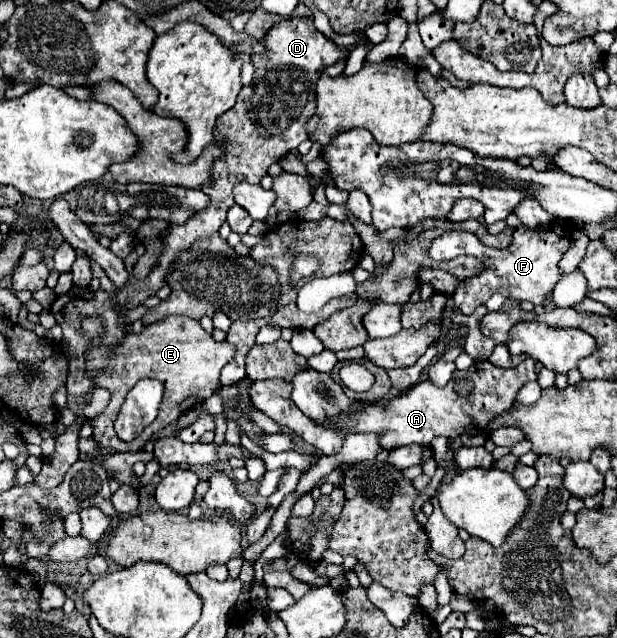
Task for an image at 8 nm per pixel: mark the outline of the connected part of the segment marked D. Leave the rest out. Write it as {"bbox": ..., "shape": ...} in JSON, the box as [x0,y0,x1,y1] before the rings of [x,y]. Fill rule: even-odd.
{"bbox":[164,16,366,250],"shape":[[[302,16],[286,18],[274,24],[266,32],[264,44],[268,50],[260,56],[252,56],[252,64],[256,68],[252,84],[242,88],[236,104],[226,114],[218,116],[216,122],[216,130],[220,132],[216,140],[222,140],[224,136],[228,140],[228,150],[220,160],[214,162],[214,186],[202,188],[210,196],[210,208],[206,208],[206,212],[198,212],[194,220],[188,220],[182,226],[172,226],[170,236],[164,240],[170,248],[176,242],[178,250],[188,250],[200,238],[216,234],[226,222],[226,208],[234,204],[232,188],[238,182],[260,182],[274,162],[296,150],[300,142],[308,138],[304,132],[304,122],[316,110],[316,82],[322,70],[346,58],[356,46],[364,46],[366,40],[360,38],[354,46],[340,48],[316,30],[310,16]]]}

